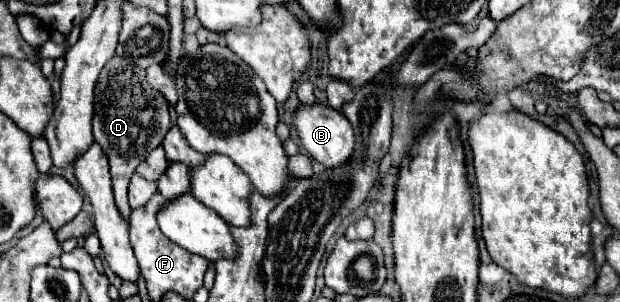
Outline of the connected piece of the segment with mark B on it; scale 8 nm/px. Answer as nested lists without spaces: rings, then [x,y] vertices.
[[[301,103],[293,113],[293,127],[299,137],[299,145],[323,167],[339,167],[349,159],[349,153],[353,153],[353,143],[355,143],[353,127],[341,111],[335,111],[321,103],[313,105]]]

